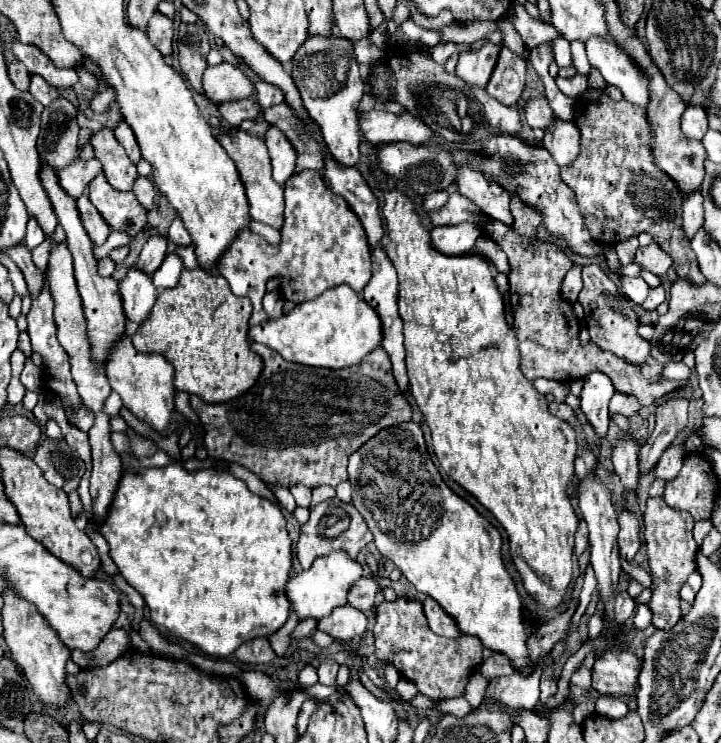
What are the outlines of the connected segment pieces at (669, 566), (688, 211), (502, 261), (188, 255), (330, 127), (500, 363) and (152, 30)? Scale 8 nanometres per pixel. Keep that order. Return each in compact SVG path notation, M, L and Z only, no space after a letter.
M648 498L646 514L644 514L644 542L648 552L650 576L652 576L652 598L648 600L648 608L652 610L652 624L660 630L670 630L678 624L680 612L680 588L686 584L686 578L696 570L696 552L698 546L692 538L694 520L688 512L672 510L664 504L664 498Z
M694 192L684 200L684 232L688 234L686 238L692 240L692 236L698 232L700 224L704 222L704 210L702 210L702 196L700 192Z
M480 236L476 241L478 251L492 262L499 272L509 274L510 267L506 254L487 236Z
M190 244L190 246L172 246L172 250L182 258L184 266L188 266L188 268L200 268L198 258L194 254L194 244Z
M336 36L332 40L306 40L292 58L292 78L300 90L306 112L320 128L322 140L332 160L344 168L356 166L360 144L360 128L356 128L356 116L364 92L364 82L358 74L352 42Z
M388 190L384 196L384 206L382 206L382 216L386 220L386 230L388 230L388 246L384 248L386 256L392 260L396 272L398 272L398 312L404 322L404 348L406 348L406 368L408 368L408 378L410 378L410 392L432 432L432 446L434 454L442 466L442 470L448 474L450 480L454 480L458 486L462 486L468 494L472 494L484 508L488 508L494 518L502 524L502 528L508 532L510 538L510 554L514 558L514 564L524 580L524 586L530 596L536 598L536 602L546 608L546 610L558 610L562 604L562 598L568 590L568 584L572 580L572 548L574 548L574 532L578 526L578 516L574 514L574 508L566 496L566 486L570 484L570 478L574 474L574 458L576 458L576 434L570 424L564 420L558 420L548 412L548 402L544 394L540 394L530 380L520 372L518 368L518 344L514 338L512 328L506 324L504 318L504 304L502 304L502 294L498 292L498 286L494 282L490 264L476 252L464 254L464 256L444 256L436 252L430 244L430 232L422 226L420 216L414 208L414 202L404 196L400 190Z
M154 14L148 20L148 38L160 50L160 54L164 54L164 56L172 54L172 36L174 36L174 28L172 28L170 18L166 18L162 14Z

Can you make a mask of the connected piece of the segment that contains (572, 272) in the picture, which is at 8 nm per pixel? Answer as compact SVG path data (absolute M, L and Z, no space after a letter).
M574 265L567 272L562 283L561 293L563 297L571 303L577 301L580 290L583 286L581 277L582 268L583 266L581 265Z

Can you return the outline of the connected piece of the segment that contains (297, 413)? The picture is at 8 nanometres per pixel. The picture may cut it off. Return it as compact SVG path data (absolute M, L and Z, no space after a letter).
M252 342L250 348L262 358L262 372L256 384L236 400L222 404L208 404L198 396L190 396L190 408L200 416L206 436L206 452L218 460L236 462L254 472L260 480L268 484L284 484L286 488L294 484L304 484L316 488L322 484L338 486L348 480L346 464L348 456L356 452L364 442L376 436L380 430L410 422L412 408L396 392L396 382L392 380L392 364L388 364L388 354L382 348L372 350L360 364L342 370L328 368L304 368L300 364L288 364L280 360L270 348Z

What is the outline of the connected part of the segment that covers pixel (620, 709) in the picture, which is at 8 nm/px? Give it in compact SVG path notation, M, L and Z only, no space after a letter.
M604 695L596 700L596 712L598 712L600 716L610 718L610 720L612 720L612 718L618 720L618 718L622 718L622 716L628 712L628 705L621 698Z

